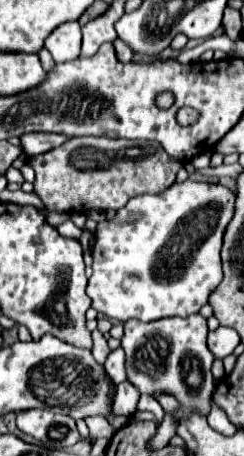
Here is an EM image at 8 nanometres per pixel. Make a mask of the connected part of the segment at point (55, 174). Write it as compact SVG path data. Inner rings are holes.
M70 138L62 146L38 156L28 156L28 166L36 172L36 194L50 210L86 212L86 210L118 210L130 198L140 194L160 194L174 184L176 172L182 168L172 160L158 142L148 140L116 140L116 138Z

